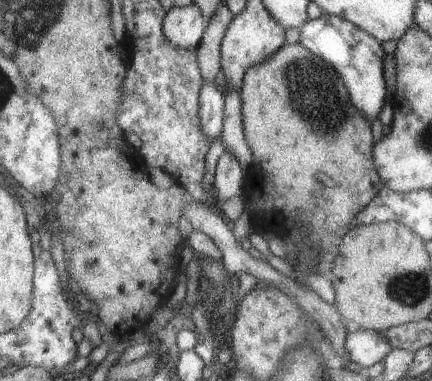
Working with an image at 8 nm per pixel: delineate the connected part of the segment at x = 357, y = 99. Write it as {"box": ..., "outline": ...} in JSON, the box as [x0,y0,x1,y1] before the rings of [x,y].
{"box":[299,13,387,129],"outline":[[[325,13],[308,21],[302,28],[299,40],[310,52],[319,56],[319,61],[333,68],[349,89],[353,104],[365,115],[375,129],[378,128],[379,112],[385,106],[387,82],[385,82],[385,50],[379,40],[339,16]]]}

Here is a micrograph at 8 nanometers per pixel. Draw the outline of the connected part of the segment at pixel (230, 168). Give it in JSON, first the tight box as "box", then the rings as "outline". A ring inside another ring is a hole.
{"box":[214,150,245,205],"outline":[[[224,150],[216,164],[214,186],[217,189],[218,205],[227,200],[238,199],[243,194],[245,173],[241,160],[231,152]]]}

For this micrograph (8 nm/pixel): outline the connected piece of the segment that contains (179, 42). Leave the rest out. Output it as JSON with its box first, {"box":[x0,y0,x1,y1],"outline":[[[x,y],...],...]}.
{"box":[163,4,209,48],"outline":[[[197,4],[174,7],[168,10],[163,22],[165,38],[179,48],[195,48],[201,45],[209,22]]]}

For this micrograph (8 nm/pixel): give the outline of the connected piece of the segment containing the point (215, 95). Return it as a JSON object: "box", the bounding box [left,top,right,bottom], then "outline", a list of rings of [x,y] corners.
{"box":[200,80,225,142],"outline":[[[204,80],[200,100],[201,128],[203,134],[215,142],[224,130],[225,90]]]}

